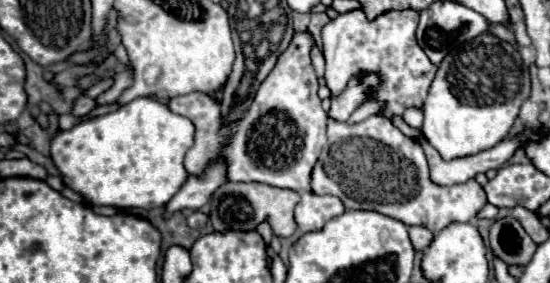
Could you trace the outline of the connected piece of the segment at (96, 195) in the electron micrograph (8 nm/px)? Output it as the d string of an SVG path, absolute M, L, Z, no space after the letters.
M136 98L116 112L84 120L52 140L52 160L66 184L96 206L162 208L186 182L184 154L194 144L194 124L154 98Z

